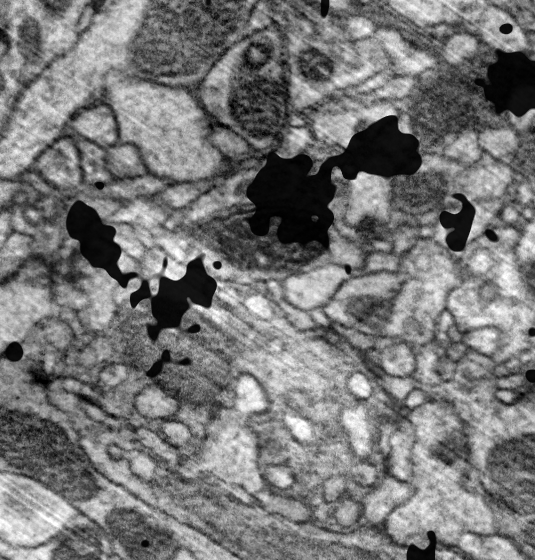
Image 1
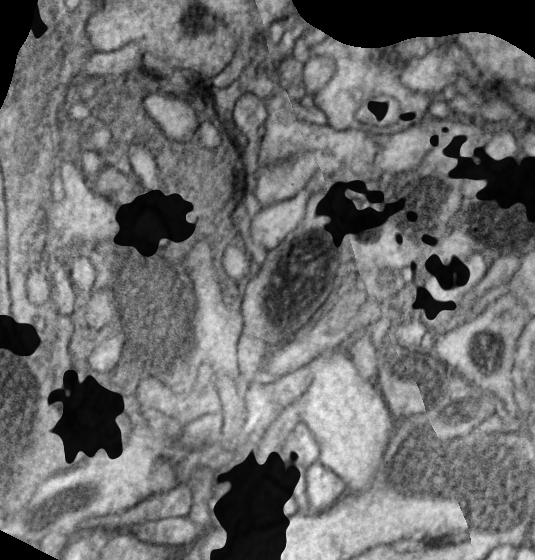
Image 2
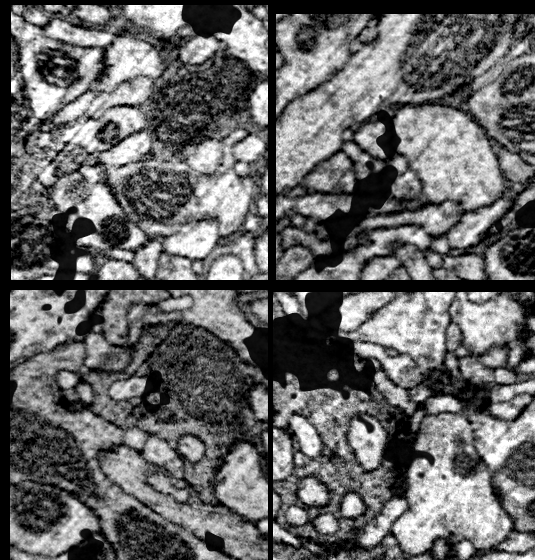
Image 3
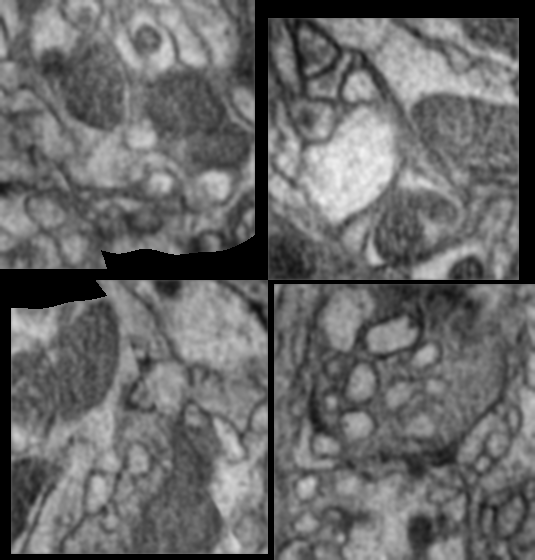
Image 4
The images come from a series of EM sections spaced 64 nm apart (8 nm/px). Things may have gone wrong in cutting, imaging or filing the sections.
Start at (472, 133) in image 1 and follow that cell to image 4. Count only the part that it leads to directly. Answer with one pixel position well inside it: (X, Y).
(137, 139)

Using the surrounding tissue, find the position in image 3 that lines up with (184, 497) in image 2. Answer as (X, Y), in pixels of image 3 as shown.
(302, 257)

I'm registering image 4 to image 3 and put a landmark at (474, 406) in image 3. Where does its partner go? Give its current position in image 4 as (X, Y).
(479, 520)

